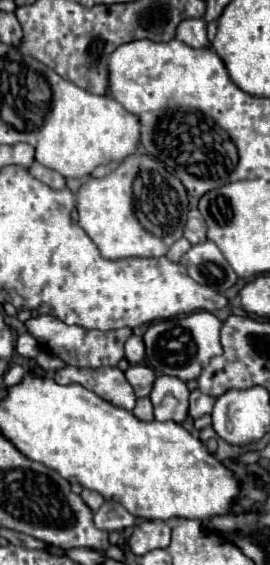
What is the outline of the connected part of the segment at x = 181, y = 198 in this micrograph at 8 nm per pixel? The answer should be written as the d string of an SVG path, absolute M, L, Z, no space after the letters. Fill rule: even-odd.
M145 153L129 155L115 171L101 179L89 177L77 191L75 207L79 215L79 227L93 239L93 243L99 247L99 253L111 261L125 257L163 257L169 247L183 235L189 213L187 191L181 181L173 173L169 173L159 161Z

